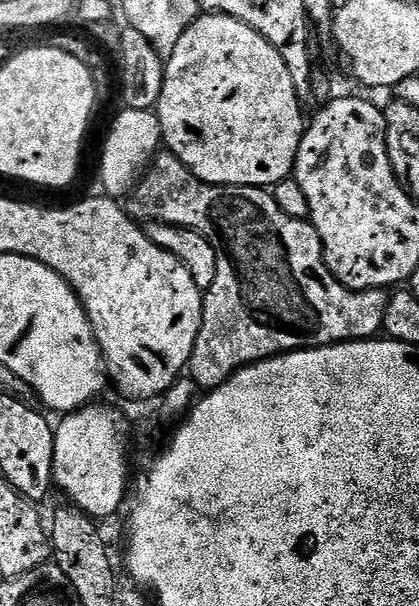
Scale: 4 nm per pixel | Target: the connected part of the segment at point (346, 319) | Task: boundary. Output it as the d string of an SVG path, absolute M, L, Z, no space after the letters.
M164 149L148 164L140 182L133 187L131 195L127 196L126 210L137 221L188 227L192 231L197 231L202 237L206 237L206 241L210 241L210 245L214 245L218 257L218 273L214 277L214 285L210 285L210 289L203 292L202 325L198 329L198 341L194 341L194 353L186 368L187 374L192 377L200 389L211 389L222 385L236 371L241 371L242 368L263 359L269 359L275 355L284 355L287 351L305 351L308 347L332 347L335 343L346 343L358 339L375 339L384 330L389 292L384 289L378 291L349 291L347 287L343 287L334 277L334 273L330 273L330 269L326 265L324 246L311 222L307 218L295 219L287 216L276 204L274 195L267 190L258 187L218 187L214 183L207 183L199 179L177 155Z

